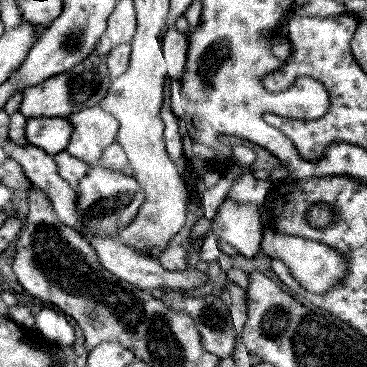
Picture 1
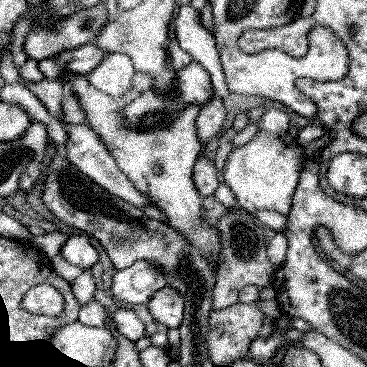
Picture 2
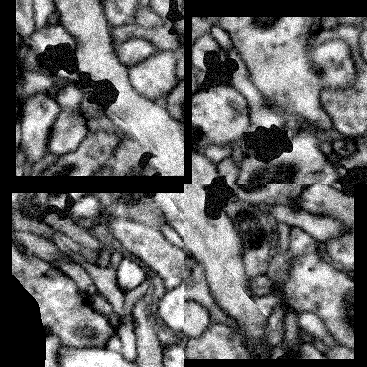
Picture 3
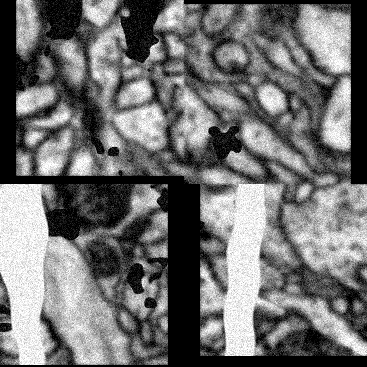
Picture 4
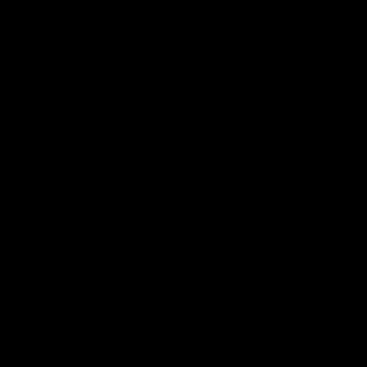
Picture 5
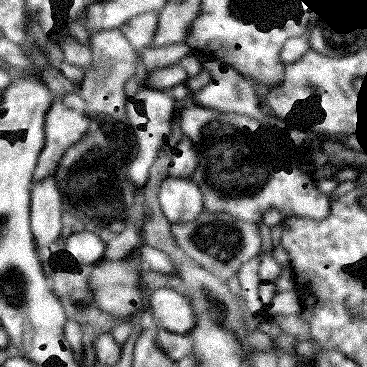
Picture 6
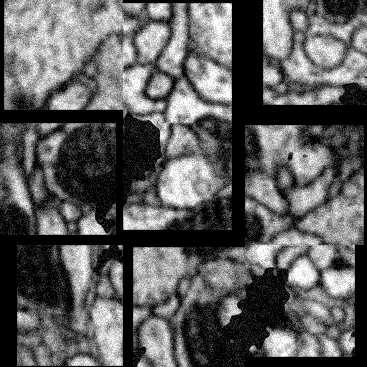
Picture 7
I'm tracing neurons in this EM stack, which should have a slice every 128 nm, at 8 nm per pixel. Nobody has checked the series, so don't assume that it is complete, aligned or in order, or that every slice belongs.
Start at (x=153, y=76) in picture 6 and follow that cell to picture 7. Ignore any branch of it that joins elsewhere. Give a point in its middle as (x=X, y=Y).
(x=159, y=87)

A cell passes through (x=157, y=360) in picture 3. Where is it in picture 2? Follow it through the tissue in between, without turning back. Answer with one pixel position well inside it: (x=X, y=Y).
(x=126, y=363)

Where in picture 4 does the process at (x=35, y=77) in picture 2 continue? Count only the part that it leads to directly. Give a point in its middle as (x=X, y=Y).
(x=31, y=139)

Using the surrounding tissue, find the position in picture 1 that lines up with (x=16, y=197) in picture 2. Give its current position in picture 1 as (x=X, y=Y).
(x=0, y=264)

